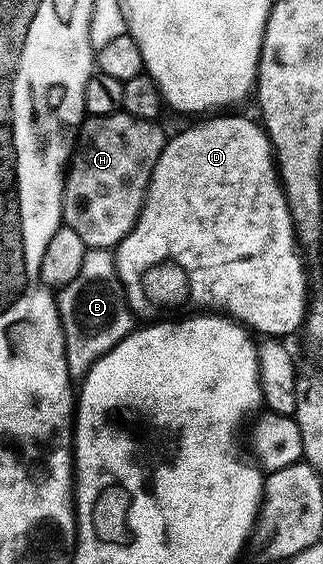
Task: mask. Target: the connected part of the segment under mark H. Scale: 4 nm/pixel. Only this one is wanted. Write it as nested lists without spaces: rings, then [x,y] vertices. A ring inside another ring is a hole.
[[[126,111],[109,116],[88,116],[80,125],[76,147],[70,157],[64,178],[64,202],[62,205],[63,223],[92,250],[112,250],[115,244],[127,241],[140,207],[144,204],[144,194],[152,177],[154,166],[162,154],[166,135],[156,120],[134,118]]]

